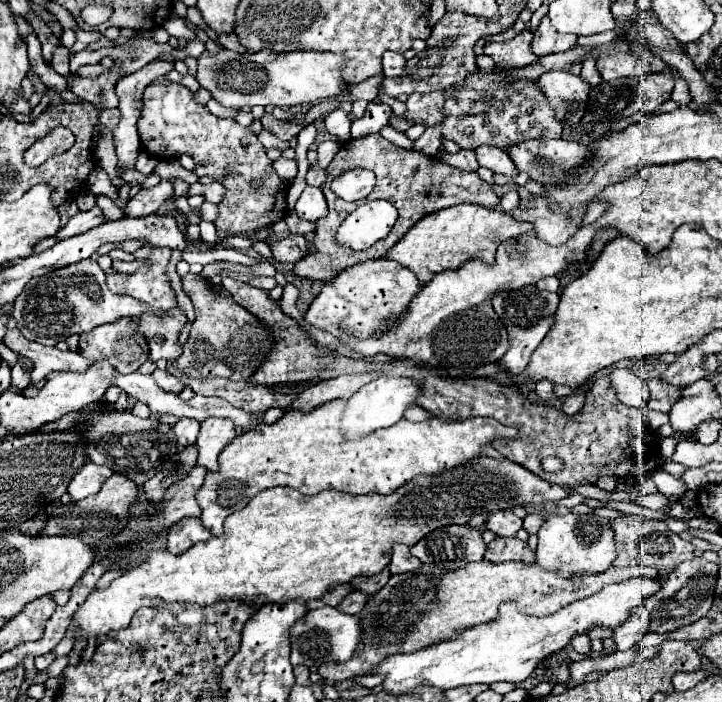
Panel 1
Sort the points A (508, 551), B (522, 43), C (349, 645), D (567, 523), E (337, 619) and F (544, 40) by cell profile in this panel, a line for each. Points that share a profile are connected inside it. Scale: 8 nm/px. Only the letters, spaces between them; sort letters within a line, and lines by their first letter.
A
B
C E
D
F

